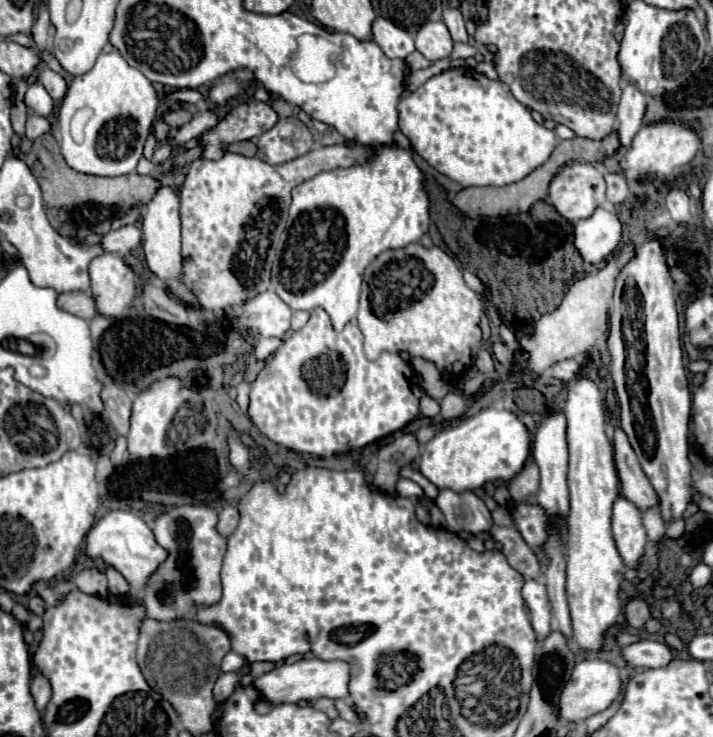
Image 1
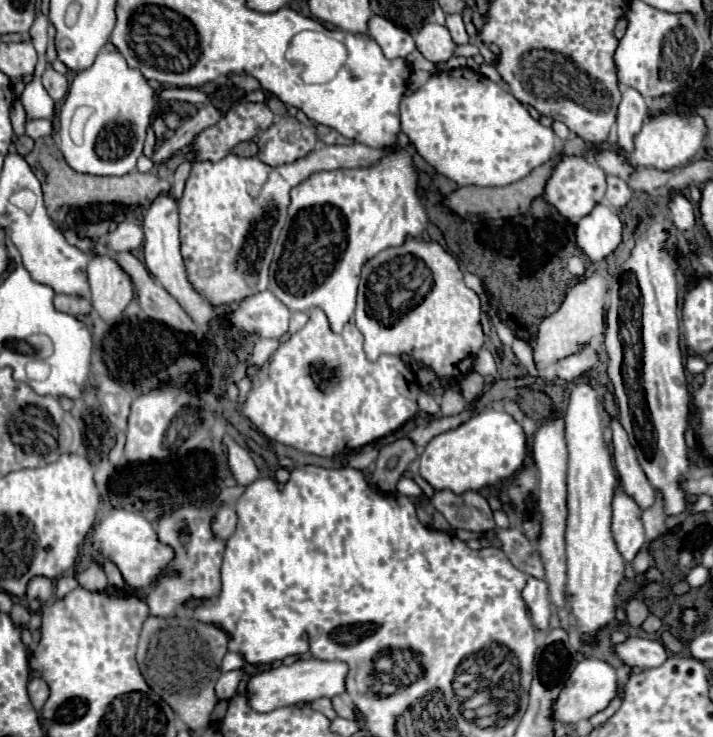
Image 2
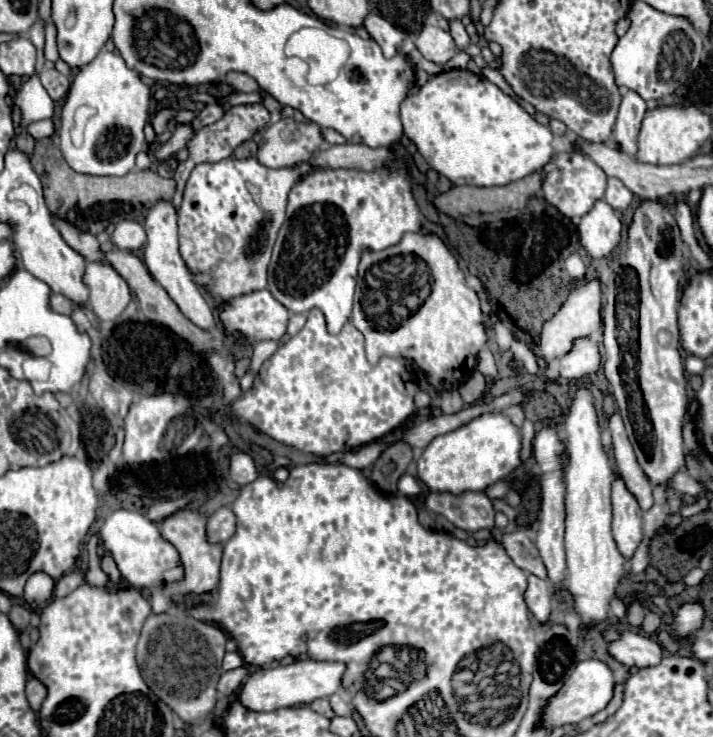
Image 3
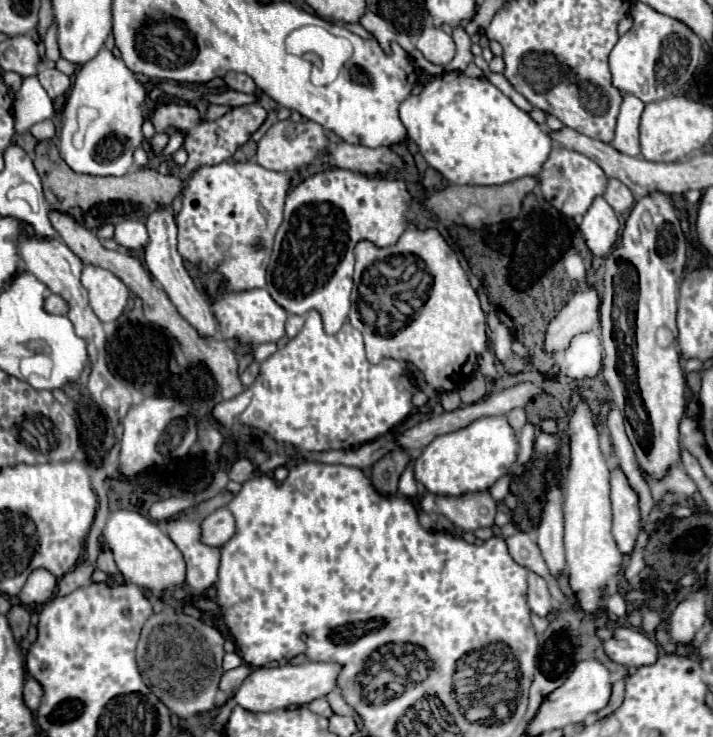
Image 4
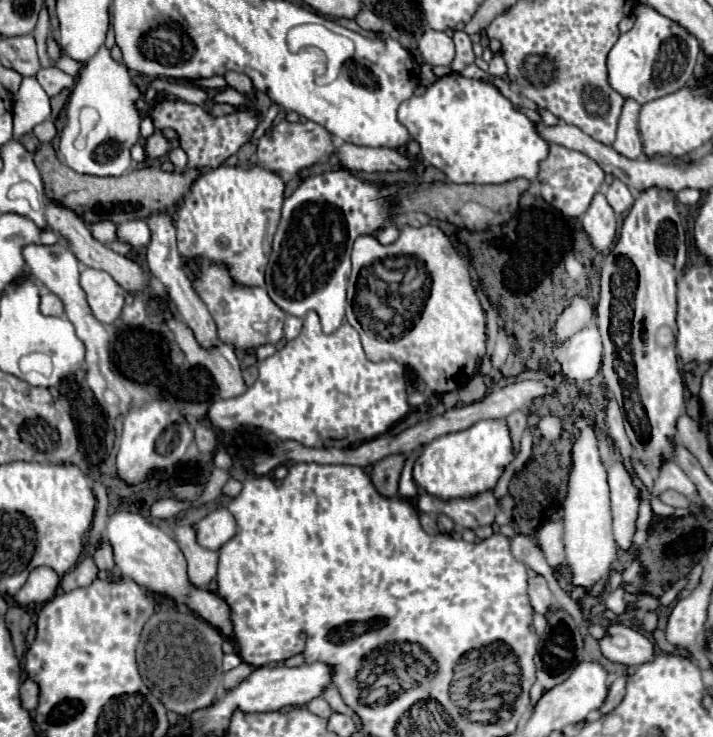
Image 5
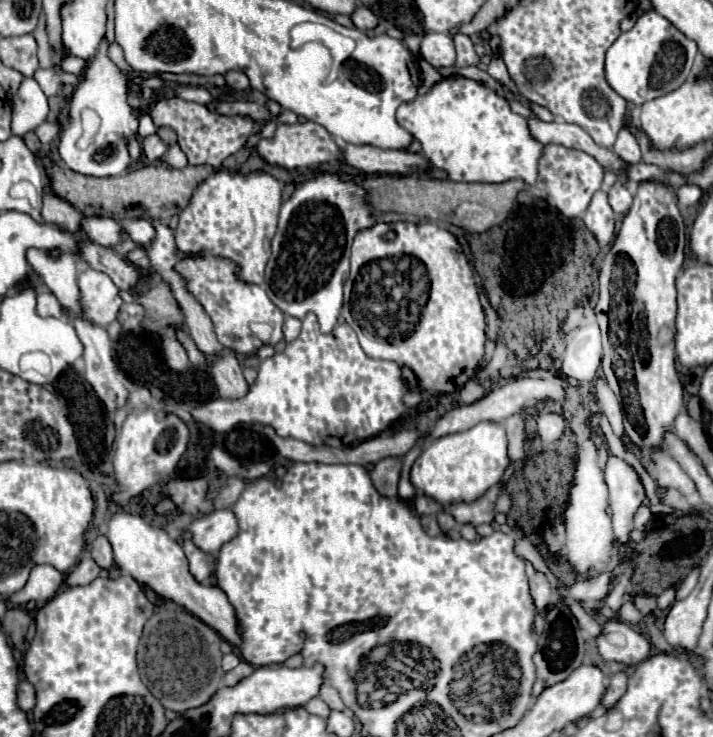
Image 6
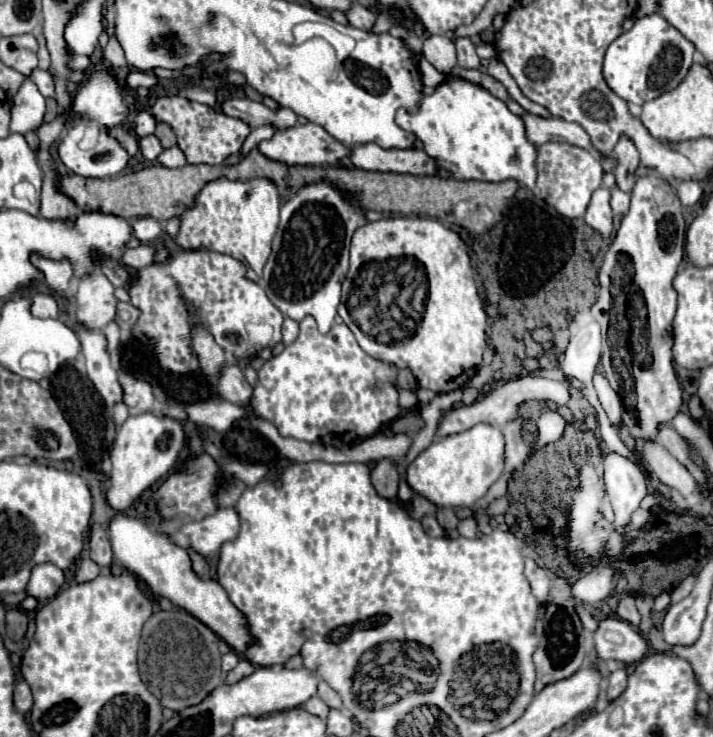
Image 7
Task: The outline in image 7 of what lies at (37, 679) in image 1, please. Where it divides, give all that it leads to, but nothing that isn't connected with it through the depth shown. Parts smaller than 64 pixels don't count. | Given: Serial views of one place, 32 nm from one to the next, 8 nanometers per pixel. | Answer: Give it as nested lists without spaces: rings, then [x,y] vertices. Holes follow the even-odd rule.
[[[24,680],[16,684],[16,690],[14,690],[14,706],[22,714],[28,714],[32,710],[32,688],[28,688],[28,684]]]

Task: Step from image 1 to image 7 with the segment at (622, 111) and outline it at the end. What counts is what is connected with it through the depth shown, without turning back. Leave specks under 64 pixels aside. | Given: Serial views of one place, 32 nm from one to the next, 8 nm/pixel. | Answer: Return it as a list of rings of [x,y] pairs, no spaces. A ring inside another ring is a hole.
[[[620,136],[618,144],[614,148],[614,156],[616,156],[616,168],[614,168],[616,184],[628,192],[628,190],[632,190],[632,186],[636,182],[636,178],[632,174],[640,164],[640,154],[636,152],[636,146],[632,144],[630,136]]]

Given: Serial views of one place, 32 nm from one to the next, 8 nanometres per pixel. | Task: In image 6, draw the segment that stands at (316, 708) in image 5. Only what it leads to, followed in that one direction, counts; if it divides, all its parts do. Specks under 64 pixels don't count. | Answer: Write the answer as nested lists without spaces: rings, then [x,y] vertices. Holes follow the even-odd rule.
[[[312,698],[304,708],[306,708],[308,712],[320,716],[320,718],[328,718],[328,716],[330,716],[330,708],[328,708],[328,704],[326,704],[324,700],[320,700],[320,698]]]

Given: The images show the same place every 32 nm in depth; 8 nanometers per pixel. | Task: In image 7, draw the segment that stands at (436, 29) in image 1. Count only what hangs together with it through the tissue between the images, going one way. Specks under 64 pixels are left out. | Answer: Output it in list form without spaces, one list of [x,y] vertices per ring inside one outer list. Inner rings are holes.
[[[432,34],[432,36],[428,36],[424,40],[424,46],[422,46],[422,56],[434,68],[438,68],[438,72],[442,72],[442,74],[456,66],[454,42],[448,36],[444,36],[444,34]]]

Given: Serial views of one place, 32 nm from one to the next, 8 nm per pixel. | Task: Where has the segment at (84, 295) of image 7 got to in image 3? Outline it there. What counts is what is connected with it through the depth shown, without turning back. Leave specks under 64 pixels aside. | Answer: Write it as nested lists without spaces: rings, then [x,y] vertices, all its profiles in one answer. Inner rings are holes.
[[[88,262],[84,282],[90,288],[90,308],[102,322],[116,320],[132,300],[128,282],[112,264]]]

